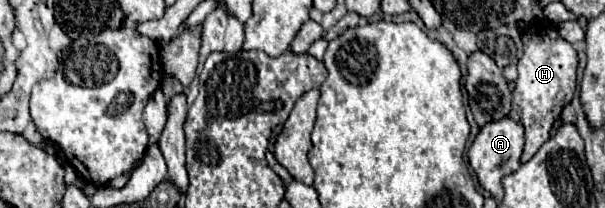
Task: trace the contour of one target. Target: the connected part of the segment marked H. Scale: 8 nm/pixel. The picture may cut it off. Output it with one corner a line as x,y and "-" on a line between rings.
547,20
531,22
521,36
525,52
517,64
519,78
513,90
511,118
517,118
517,122
525,126
525,148
521,156
521,162
525,164
529,158
533,158
541,144
549,140
555,120
573,98
573,92
577,88
577,52

